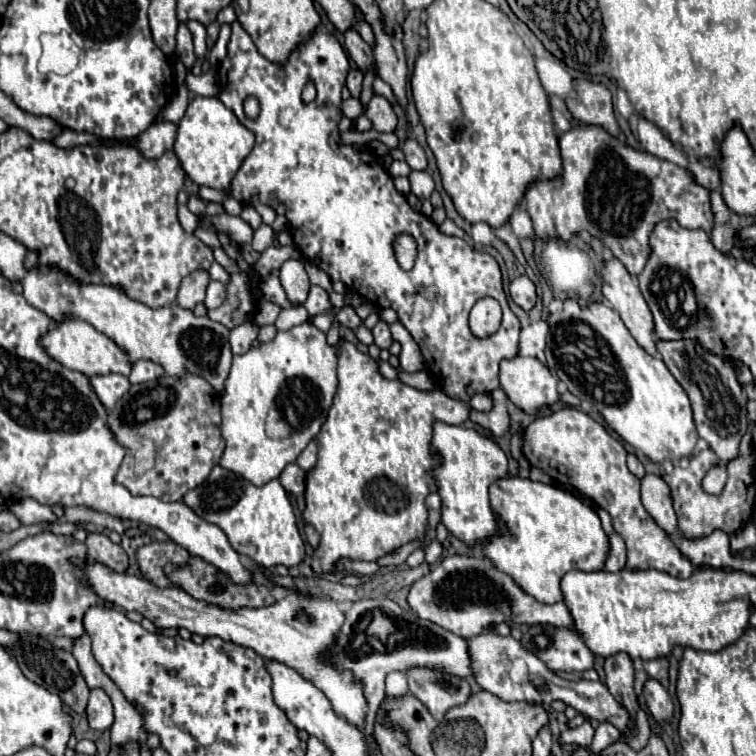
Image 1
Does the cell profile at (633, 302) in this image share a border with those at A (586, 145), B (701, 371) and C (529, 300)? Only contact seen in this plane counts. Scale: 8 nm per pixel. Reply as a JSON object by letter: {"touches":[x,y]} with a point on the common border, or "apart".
{"A":{"touches":[624,266]},"B":{"touches":[656,348]},"C":"apart"}

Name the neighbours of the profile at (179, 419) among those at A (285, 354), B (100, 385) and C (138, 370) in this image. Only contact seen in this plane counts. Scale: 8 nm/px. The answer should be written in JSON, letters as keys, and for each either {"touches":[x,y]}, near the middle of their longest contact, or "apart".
{"A":{"touches":[220,429]},"B":{"touches":[120,398]},"C":{"touches":[147,381]}}

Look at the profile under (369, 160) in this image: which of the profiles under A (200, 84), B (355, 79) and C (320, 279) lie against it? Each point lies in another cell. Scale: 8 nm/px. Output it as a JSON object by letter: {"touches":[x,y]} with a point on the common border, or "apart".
{"A":{"touches":[216,82]},"B":{"touches":[346,79]},"C":{"touches":[320,268]}}

